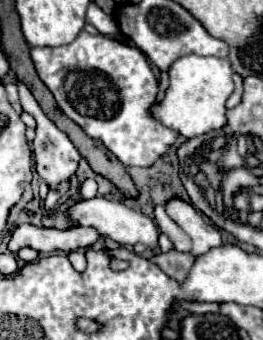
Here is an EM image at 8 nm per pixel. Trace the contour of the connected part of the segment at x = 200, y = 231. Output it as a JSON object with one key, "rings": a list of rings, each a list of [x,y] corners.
{"rings":[[[173,197],[163,207],[169,213],[169,217],[191,237],[191,241],[193,241],[191,253],[195,257],[221,245],[219,229],[215,225],[207,223],[203,219],[203,215],[191,203],[183,201],[181,197]]]}

